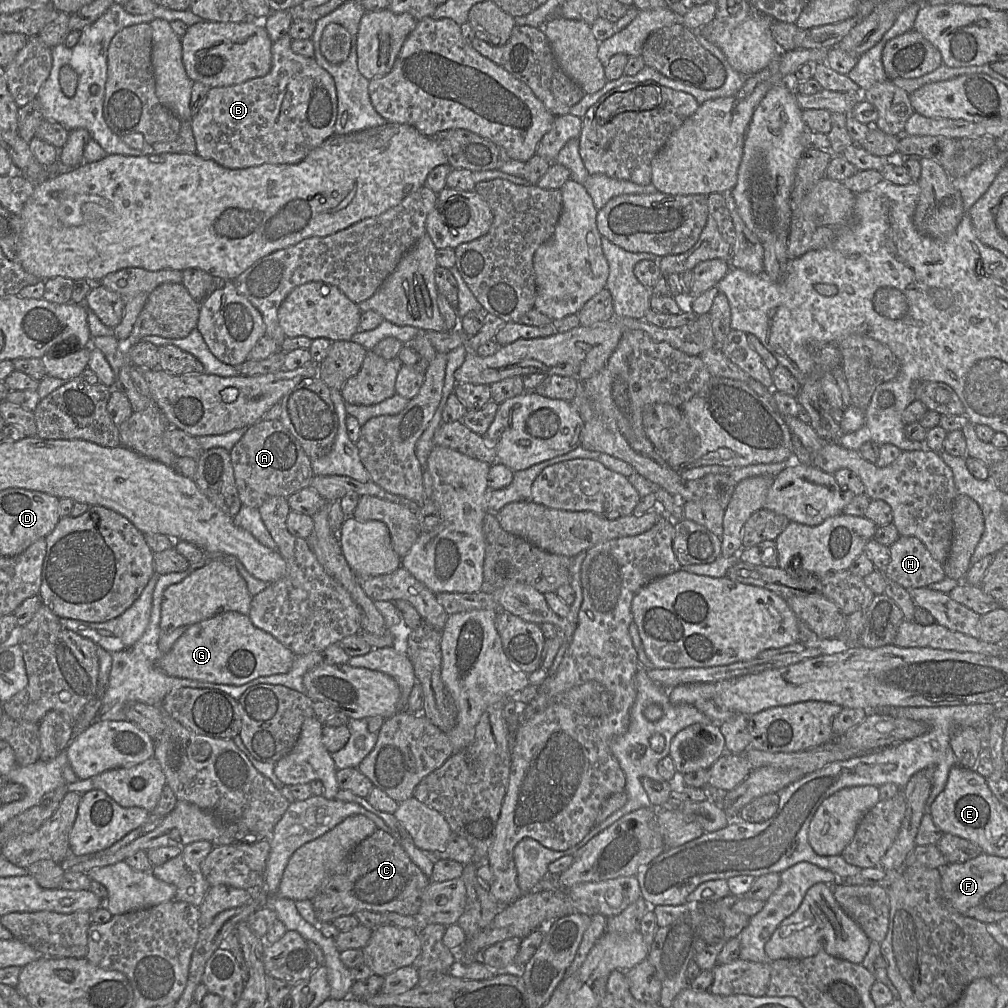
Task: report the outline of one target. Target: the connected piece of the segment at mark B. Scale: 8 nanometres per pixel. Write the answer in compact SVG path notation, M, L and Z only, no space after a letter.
M286 35L273 42L272 65L265 76L232 86L210 88L205 102L191 119L196 154L229 169L266 163L297 164L335 134L338 99L334 79L313 57L294 53L291 49L292 40Z

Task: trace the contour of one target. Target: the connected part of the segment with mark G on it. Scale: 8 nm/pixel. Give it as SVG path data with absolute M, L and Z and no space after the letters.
M225 612L187 627L172 649L158 660L158 667L172 677L239 686L258 677L287 673L294 658L295 655L290 649L270 633L255 627L247 615Z

